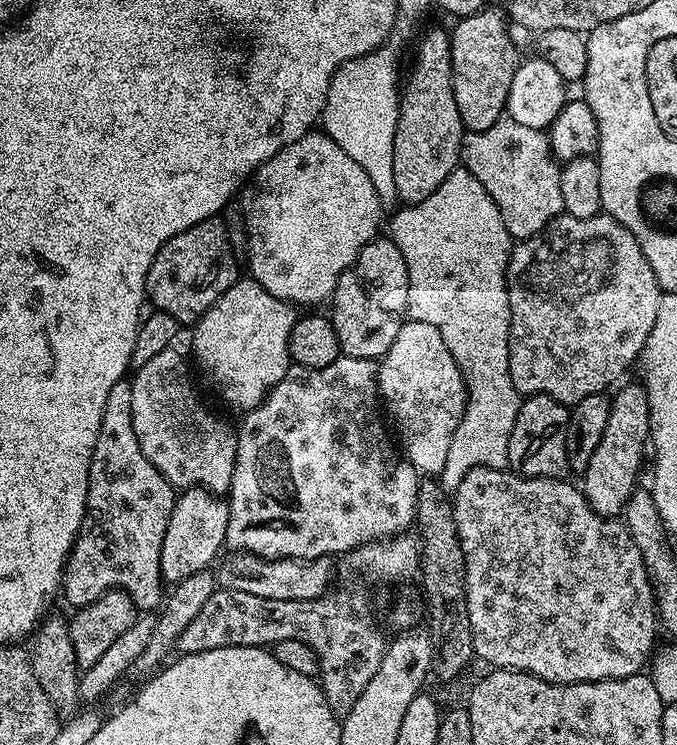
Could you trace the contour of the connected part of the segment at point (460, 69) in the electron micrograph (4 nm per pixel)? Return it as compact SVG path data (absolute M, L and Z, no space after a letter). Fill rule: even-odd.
M481 10L469 16L459 17L456 24L450 28L450 62L452 63L452 84L454 100L458 104L460 121L469 132L486 130L493 126L500 117L505 115L507 106L507 94L510 92L510 82L514 78L518 65L518 49L510 40L508 33L509 21L499 11L488 12Z

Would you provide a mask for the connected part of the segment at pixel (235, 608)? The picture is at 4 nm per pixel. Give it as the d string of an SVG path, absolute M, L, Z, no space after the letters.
M221 587L214 594L210 594L210 599L206 601L206 606L202 606L202 611L195 616L194 622L190 622L190 626L186 626L186 630L182 630L182 634L176 643L176 648L181 653L187 654L189 652L218 650L219 648L233 648L234 646L262 648L274 646L278 642L296 640L306 630L306 624L308 624L306 622L306 612L312 606L314 606L314 600L258 598L258 594L246 594L242 590L230 590L229 588Z

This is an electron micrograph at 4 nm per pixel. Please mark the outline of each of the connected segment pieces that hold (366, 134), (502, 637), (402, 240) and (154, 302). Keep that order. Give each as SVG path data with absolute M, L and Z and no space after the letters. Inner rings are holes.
M381 46L370 54L346 61L332 75L322 113L323 131L338 142L338 146L342 146L362 170L366 170L384 206L398 200L394 186L394 134L398 126L402 87L400 52L388 47Z
M479 467L470 469L462 482L458 483L451 502L466 566L466 610L470 614L473 653L492 664L488 666L493 669L511 668L514 672L529 672L551 684L585 684L595 680L621 680L635 676L649 663L654 652L652 643L656 640L656 628L658 632L658 613L652 582L642 562L642 554L638 546L634 546L634 538L630 538L627 526L619 519L599 516L588 505L583 491L568 482L564 478L551 480L537 476L517 476L515 472L503 468Z
M458 166L450 174L446 174L446 182L430 194L421 204L409 204L401 207L401 212L396 212L392 216L392 221L387 221L386 228L389 228L391 240L402 250L402 258L406 258L406 270L408 271L408 315L407 319L426 322L426 326L434 326L446 342L446 350L454 358L454 362L460 367L460 372L464 375L464 383L468 386L468 392L512 392L516 389L514 382L510 378L510 358L508 357L508 335L510 334L510 302L508 301L508 257L512 254L514 239L507 232L503 225L502 214L493 198L486 192L486 187L478 182L466 167Z
M220 218L203 220L190 226L190 230L182 230L174 238L170 238L158 250L144 283L144 290L151 307L155 311L173 316L177 325L195 325L200 315L210 306L214 306L214 302L218 302L223 292L230 290L230 286L238 279L236 256L232 250L234 250L234 244L226 236L226 226Z

